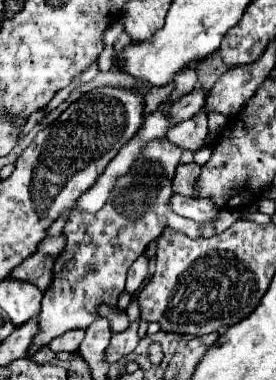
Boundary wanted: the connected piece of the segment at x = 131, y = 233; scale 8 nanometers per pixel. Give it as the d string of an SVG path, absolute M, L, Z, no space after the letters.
M167 138L147 144L131 172L117 180L109 200L105 202L105 208L101 208L97 214L71 214L63 230L67 246L55 260L53 282L45 290L41 302L41 334L33 340L29 356L33 356L37 348L49 344L49 340L61 332L87 328L93 324L103 304L117 308L117 300L125 290L125 276L129 266L145 252L149 242L159 238L165 226L171 226L189 238L201 236L204 224L173 214L165 204L165 190L171 190L171 176L175 174L181 154L183 148L177 148Z

